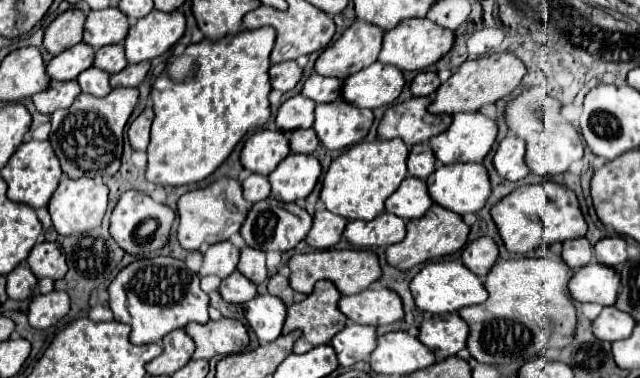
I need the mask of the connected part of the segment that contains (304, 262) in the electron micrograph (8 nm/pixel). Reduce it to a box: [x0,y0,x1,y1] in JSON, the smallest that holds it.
[288,248,382,296]

